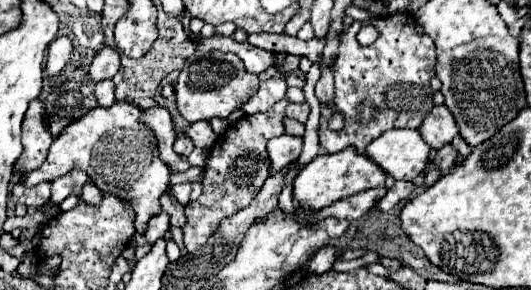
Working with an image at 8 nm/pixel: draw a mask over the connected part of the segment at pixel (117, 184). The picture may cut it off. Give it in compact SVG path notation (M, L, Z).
M114 102L110 108L98 106L90 110L54 138L40 168L20 174L22 184L30 188L40 182L52 182L74 168L84 170L102 192L118 194L132 204L136 228L142 234L148 220L162 210L160 196L170 190L170 168L158 158L156 138L140 122L140 114L142 110L130 102Z

